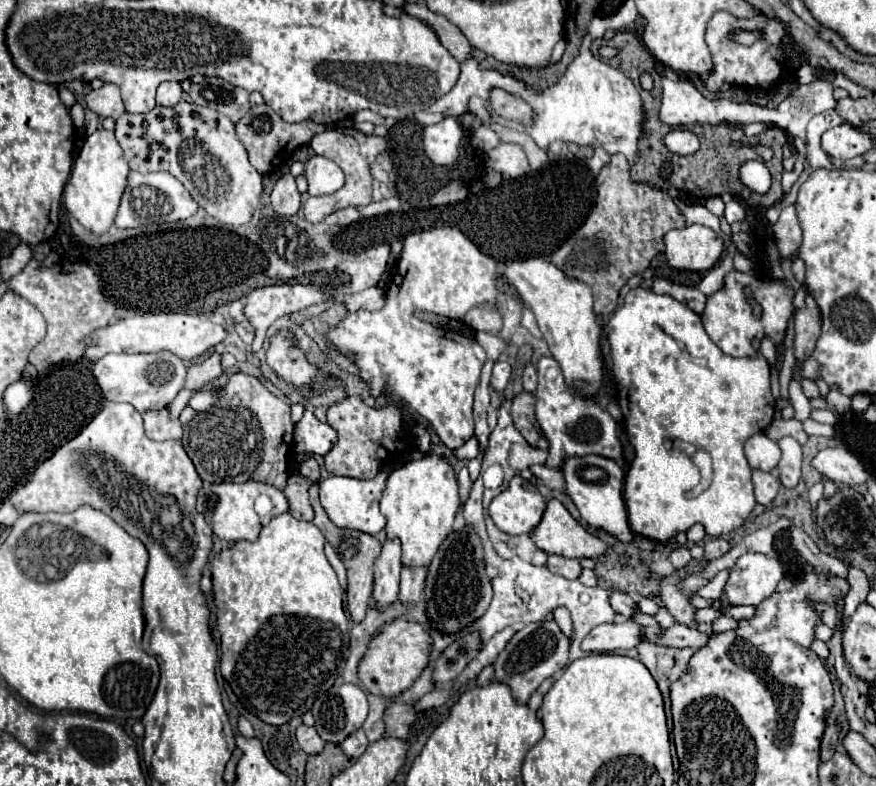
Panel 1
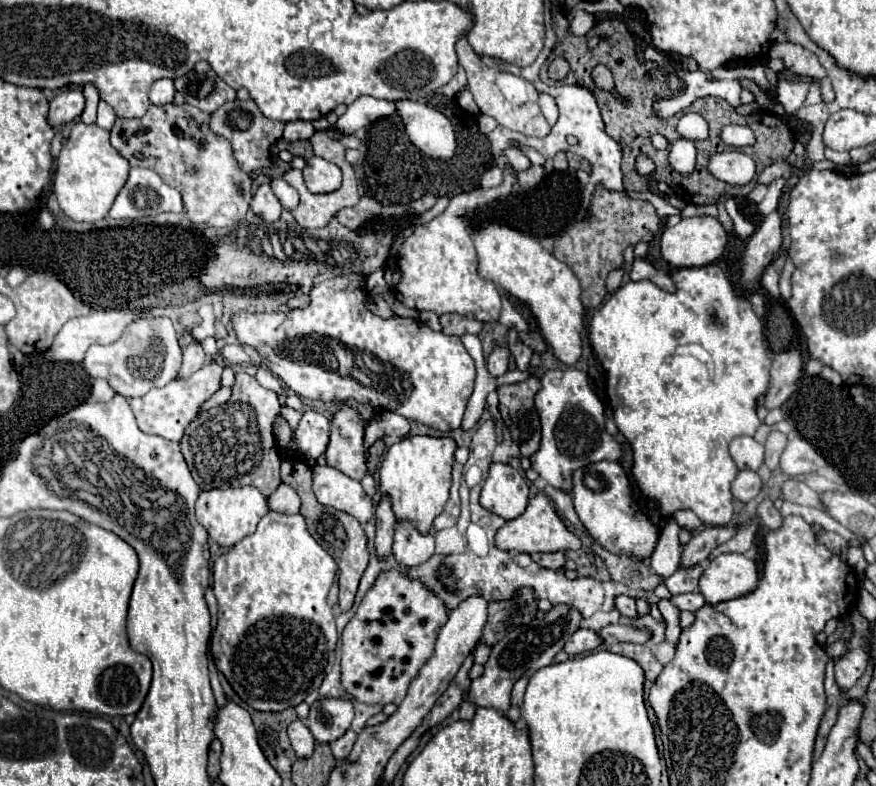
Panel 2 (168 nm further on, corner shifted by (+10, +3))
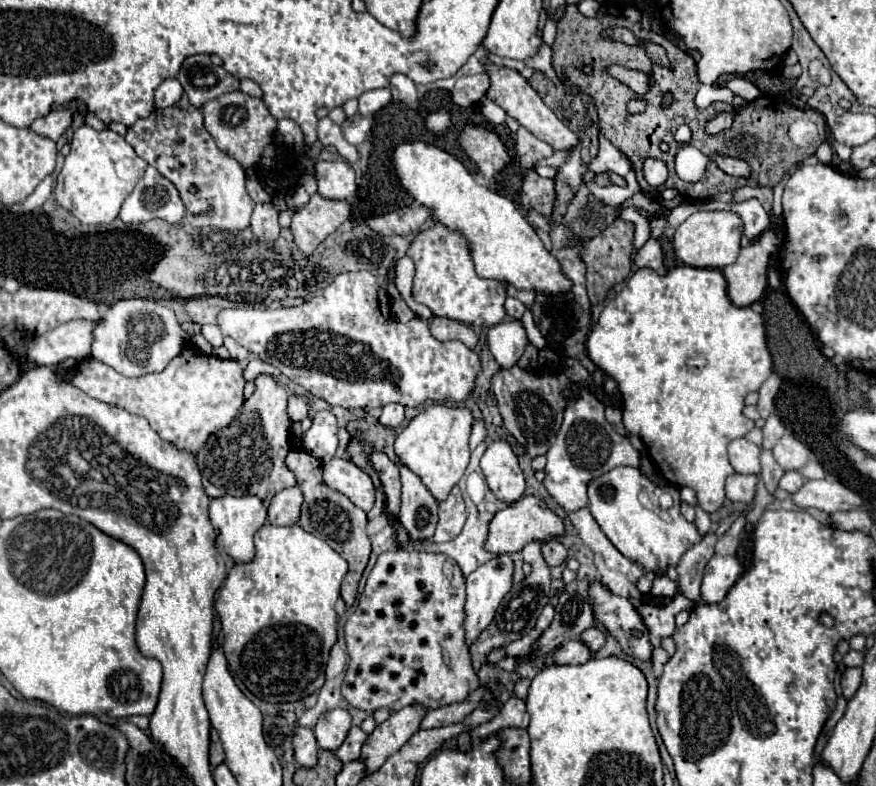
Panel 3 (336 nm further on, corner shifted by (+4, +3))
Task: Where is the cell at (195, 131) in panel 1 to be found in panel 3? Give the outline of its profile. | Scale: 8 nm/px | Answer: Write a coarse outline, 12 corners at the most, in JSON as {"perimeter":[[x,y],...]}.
{"perimeter":[[199,108],[129,126],[139,158],[175,184],[191,226],[239,232],[253,200]]}

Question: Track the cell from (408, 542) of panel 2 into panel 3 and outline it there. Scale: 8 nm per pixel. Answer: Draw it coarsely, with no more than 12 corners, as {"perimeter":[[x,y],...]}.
{"perimeter":[[409,468],[399,522],[411,540],[435,534],[437,502]]}

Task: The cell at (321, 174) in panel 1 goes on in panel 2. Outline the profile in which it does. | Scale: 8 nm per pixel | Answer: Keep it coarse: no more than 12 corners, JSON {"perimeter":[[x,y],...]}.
{"perimeter":[[319,156],[303,168],[305,184],[315,194],[341,186],[341,170]]}

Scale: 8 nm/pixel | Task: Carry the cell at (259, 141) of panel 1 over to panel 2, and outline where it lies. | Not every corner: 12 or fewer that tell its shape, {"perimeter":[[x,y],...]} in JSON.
{"perimeter":[[231,100],[209,128],[233,146],[241,170],[271,166],[271,144],[283,122],[253,100]]}

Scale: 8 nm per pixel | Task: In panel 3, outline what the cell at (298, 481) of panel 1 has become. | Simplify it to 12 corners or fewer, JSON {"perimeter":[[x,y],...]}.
{"perimeter":[[299,486],[273,496],[267,518],[275,526],[295,524],[301,514]]}

